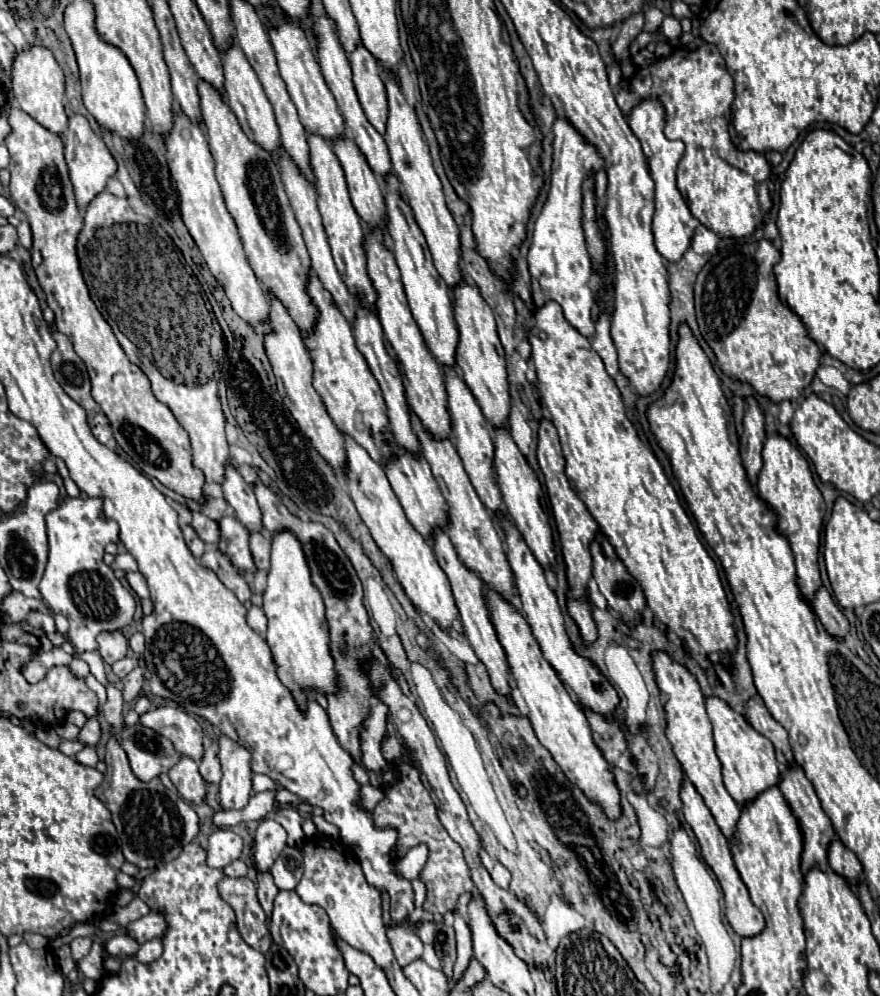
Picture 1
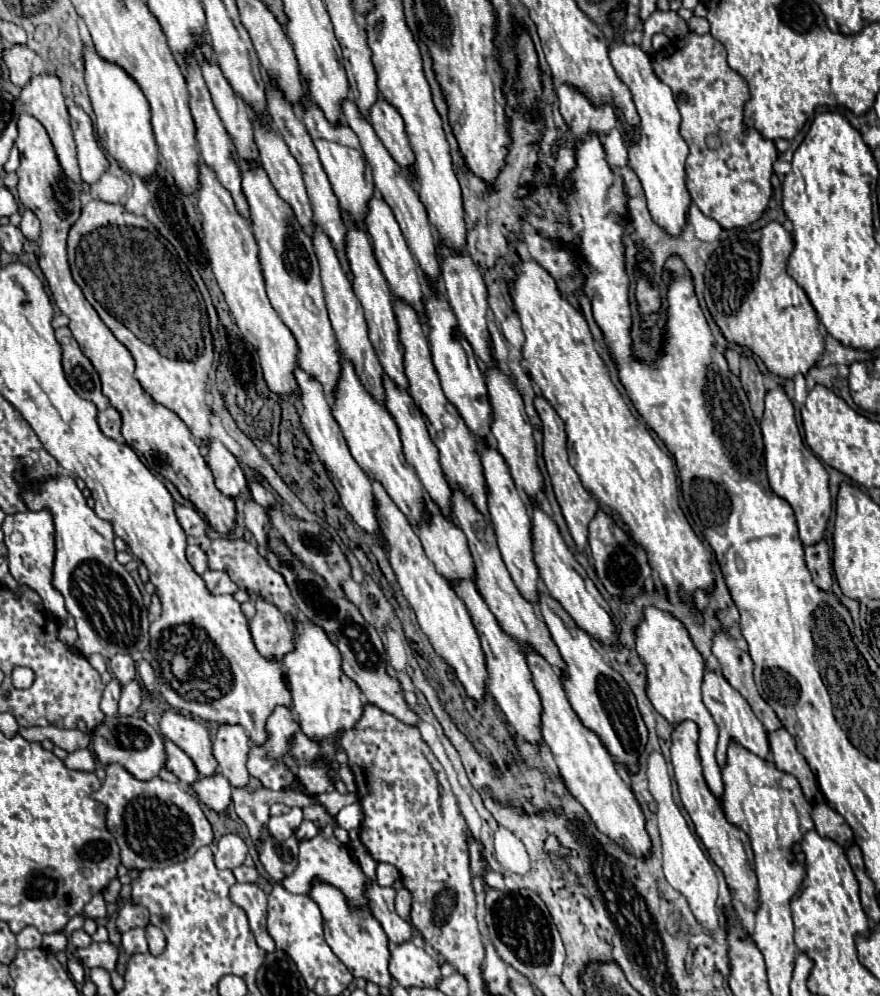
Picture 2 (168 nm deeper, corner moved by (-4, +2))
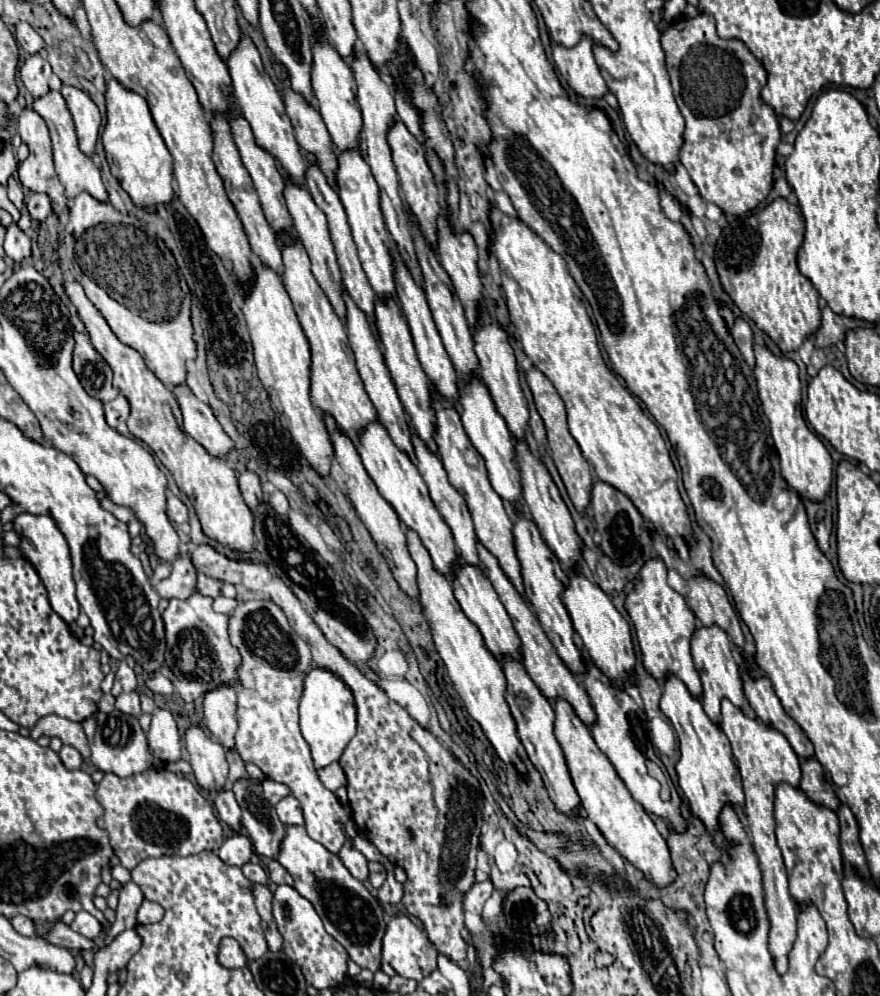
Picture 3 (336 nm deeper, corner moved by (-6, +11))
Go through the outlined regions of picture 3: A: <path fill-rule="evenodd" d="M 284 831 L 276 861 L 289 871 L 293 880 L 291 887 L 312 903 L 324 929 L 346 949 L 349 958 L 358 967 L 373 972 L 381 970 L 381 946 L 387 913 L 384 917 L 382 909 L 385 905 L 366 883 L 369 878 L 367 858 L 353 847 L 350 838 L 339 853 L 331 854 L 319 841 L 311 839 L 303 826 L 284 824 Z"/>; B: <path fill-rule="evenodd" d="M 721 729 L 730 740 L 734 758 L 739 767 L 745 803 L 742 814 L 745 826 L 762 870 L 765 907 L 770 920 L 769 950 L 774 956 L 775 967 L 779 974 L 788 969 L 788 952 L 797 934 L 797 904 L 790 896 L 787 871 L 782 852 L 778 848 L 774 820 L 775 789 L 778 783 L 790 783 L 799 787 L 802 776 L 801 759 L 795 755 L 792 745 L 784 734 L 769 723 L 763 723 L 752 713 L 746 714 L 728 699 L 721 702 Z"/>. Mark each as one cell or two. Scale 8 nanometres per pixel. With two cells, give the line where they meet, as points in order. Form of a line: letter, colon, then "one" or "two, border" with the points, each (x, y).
A: two, border (337, 853), (345, 868), (355, 878), (365, 883)
B: one

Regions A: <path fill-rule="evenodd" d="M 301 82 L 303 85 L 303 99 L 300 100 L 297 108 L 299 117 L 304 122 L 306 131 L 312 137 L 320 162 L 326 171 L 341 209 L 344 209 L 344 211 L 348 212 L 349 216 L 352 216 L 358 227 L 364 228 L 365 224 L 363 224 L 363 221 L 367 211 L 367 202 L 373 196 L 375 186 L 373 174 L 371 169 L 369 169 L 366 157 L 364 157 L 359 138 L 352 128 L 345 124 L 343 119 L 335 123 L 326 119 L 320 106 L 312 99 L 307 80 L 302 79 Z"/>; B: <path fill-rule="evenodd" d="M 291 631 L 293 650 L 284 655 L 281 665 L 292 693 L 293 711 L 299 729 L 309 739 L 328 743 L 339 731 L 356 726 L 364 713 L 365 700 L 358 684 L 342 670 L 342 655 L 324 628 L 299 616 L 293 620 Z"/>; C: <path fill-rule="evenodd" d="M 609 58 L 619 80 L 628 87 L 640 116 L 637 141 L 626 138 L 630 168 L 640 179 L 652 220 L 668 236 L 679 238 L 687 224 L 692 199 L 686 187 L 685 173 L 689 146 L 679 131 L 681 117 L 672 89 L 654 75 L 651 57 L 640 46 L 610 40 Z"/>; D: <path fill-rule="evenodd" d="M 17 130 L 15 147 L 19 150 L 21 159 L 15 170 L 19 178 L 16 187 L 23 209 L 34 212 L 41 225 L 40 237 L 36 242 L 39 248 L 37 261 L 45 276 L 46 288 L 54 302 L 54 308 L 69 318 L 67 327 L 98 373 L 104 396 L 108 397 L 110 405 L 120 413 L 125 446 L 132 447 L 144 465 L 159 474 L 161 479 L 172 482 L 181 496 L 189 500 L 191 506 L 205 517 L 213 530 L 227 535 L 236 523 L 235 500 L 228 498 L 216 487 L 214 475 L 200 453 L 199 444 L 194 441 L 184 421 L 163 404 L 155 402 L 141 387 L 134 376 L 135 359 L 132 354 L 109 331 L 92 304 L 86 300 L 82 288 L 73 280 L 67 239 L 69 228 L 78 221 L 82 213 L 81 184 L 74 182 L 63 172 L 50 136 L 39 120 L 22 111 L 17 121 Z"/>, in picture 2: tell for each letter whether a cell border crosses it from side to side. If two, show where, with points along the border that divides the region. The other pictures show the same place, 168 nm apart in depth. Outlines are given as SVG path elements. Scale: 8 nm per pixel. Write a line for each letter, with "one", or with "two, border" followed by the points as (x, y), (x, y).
A: one
B: one
C: one
D: one

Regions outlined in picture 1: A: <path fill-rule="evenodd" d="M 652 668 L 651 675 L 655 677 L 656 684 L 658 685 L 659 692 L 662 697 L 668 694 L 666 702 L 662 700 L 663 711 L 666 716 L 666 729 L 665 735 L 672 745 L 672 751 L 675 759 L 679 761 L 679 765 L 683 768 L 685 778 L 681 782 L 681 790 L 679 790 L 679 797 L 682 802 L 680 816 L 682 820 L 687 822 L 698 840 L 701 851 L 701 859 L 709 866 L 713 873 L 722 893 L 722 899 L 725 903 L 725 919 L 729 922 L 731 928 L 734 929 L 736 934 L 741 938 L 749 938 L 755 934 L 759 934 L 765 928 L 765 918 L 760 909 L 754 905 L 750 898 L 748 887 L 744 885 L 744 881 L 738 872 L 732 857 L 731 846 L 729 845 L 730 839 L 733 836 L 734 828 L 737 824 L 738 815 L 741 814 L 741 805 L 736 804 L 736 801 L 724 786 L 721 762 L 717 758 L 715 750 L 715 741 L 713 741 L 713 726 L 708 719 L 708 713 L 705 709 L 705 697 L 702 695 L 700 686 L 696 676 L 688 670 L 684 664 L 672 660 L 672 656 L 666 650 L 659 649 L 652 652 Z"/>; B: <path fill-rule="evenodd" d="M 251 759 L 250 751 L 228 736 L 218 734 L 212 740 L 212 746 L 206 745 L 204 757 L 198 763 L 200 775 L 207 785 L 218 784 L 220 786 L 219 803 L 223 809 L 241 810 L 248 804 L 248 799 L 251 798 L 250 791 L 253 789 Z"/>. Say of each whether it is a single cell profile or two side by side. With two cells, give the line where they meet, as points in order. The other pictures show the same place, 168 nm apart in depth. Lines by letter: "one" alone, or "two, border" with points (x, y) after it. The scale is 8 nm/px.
A: two, border (685, 778), (693, 785), (703, 799), (715, 823), (729, 839)
B: two, border (215, 739), (218, 747), (217, 757), (222, 774), (218, 782), (219, 784)

